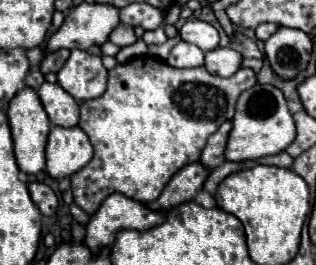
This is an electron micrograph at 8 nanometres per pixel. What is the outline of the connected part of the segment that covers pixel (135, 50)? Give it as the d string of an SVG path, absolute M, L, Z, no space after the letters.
M122 46L120 52L116 54L116 60L118 60L118 64L124 64L126 60L130 60L134 56L142 56L146 52L148 52L148 46Z

